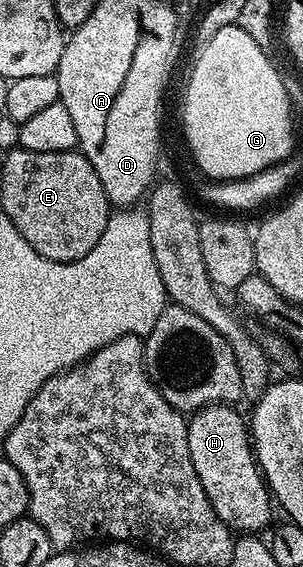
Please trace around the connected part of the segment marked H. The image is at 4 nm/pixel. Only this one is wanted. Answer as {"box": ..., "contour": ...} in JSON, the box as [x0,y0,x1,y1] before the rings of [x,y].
{"box":[188,403,274,535],"contour":[[[225,403],[206,405],[188,418],[191,463],[195,463],[195,475],[199,475],[199,483],[203,483],[203,491],[207,491],[207,499],[221,522],[238,534],[257,535],[268,523],[274,506],[257,467],[246,418],[244,421],[233,409]]]}

